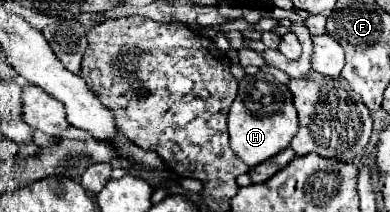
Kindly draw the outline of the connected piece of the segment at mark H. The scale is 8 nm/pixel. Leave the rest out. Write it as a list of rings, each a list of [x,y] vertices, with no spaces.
[[[258,71],[256,75],[246,75],[238,83],[238,95],[228,111],[228,131],[232,151],[250,169],[278,155],[278,151],[290,147],[290,141],[298,133],[298,117],[290,89],[264,71]]]

